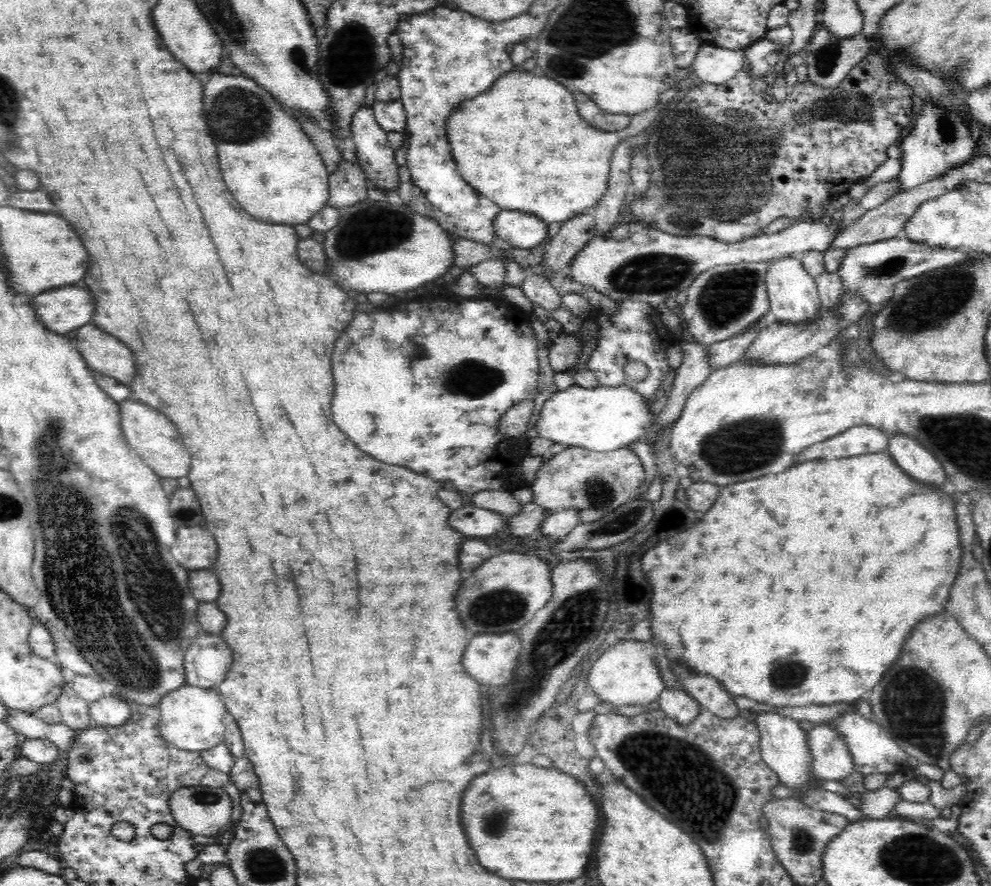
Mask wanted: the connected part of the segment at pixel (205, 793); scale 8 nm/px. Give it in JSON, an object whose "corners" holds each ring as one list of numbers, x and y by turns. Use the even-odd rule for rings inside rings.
{"corners":[[203,785,175,791,169,807,182,828,202,836,216,836,224,831,232,814,232,800,224,788]]}

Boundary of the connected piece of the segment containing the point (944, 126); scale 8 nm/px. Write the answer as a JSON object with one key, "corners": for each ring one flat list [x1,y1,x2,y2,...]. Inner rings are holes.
{"corners":[[933,100,921,102,921,113,916,118,915,126,902,140,902,167,896,178,900,181,900,192,913,189,929,180,944,176,956,166,966,164,972,158,975,142,970,133,969,122,972,122,966,106,966,116,960,116,954,111,948,111,942,104]]}

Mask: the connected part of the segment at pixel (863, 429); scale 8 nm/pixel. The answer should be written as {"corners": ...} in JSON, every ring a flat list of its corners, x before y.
{"corners":[[862,424,862,426,848,428,846,432,842,432,842,434,829,440,824,440,818,445,805,448,802,456,798,456,798,458,808,461,810,456,812,458,818,458,818,456,842,458,872,452,884,452,889,447,891,436,887,430]]}

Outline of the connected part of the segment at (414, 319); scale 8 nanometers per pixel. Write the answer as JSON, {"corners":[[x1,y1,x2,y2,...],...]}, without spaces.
{"corners":[[428,292,422,296,430,296,430,298,422,302,414,302,414,300,406,302,404,310,396,310,396,312,356,312,352,322,348,324,342,335,338,336,336,348,334,348,334,360,332,360,332,374,336,382,334,400,332,400,332,418,338,424,338,428,344,434,348,434,350,440,366,454,386,464,406,466,424,476,428,474,434,480,452,482,453,490,460,494,474,496,483,491,512,490,522,482,520,462,524,456,518,456,516,452,512,452,512,446,506,444,506,440,496,434,496,424,500,423,502,416,510,408,533,398,539,379,538,339,528,322,518,321,516,312,512,308,498,305,496,300,484,296,462,297,458,302,450,304,445,299,440,300,438,294]]}

